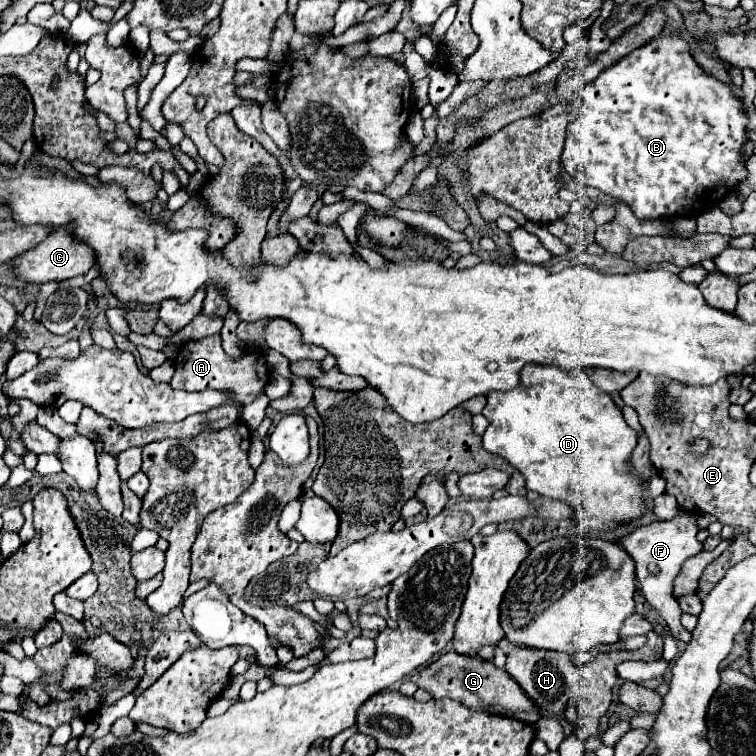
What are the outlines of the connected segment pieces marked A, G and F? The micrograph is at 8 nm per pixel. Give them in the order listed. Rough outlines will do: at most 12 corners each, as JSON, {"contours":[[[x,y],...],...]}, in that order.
{"contours":[[[219,336],[179,348],[169,384],[253,402],[269,382],[261,352],[231,360]],[[447,652],[411,676],[469,708],[535,710],[493,662]],[[697,516],[641,526],[621,540],[641,594],[661,616],[681,614],[673,580],[703,550]]]}

